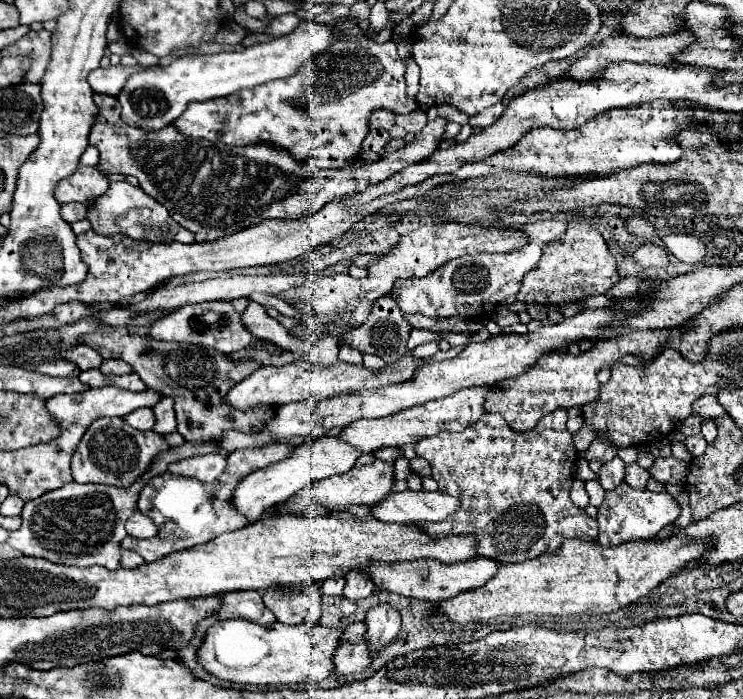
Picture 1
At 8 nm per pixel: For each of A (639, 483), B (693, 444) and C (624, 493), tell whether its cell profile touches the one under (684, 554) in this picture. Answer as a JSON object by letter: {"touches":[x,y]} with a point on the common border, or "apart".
{"A":"apart","B":"apart","C":{"touches":[624,541]}}

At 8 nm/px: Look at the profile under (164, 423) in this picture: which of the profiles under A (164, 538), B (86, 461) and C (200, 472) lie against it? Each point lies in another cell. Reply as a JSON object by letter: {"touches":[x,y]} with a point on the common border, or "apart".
{"A":"apart","B":{"touches":[158,433]},"C":"apart"}

